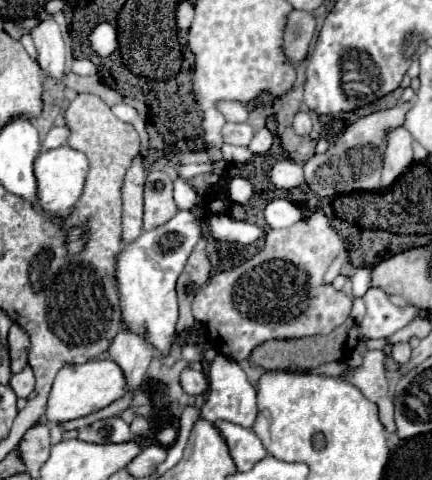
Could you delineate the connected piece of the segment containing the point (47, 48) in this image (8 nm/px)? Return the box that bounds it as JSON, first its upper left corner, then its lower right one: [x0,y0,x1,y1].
[31,8,65,82]

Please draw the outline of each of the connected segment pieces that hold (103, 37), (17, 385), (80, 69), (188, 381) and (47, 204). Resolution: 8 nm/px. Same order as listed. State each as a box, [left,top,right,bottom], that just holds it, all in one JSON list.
[[89,22,117,56],[9,366,35,398],[71,60,97,76],[181,368,207,394],[33,146,89,214]]

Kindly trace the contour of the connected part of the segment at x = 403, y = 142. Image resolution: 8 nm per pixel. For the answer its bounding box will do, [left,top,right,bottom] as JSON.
[381,126,413,188]

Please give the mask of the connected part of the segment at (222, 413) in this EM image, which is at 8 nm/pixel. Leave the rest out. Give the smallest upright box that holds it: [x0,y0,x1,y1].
[201,354,257,430]

